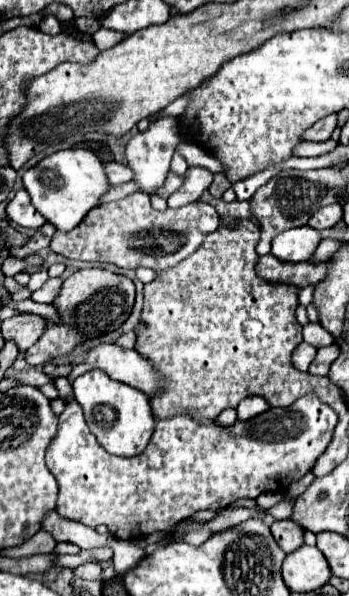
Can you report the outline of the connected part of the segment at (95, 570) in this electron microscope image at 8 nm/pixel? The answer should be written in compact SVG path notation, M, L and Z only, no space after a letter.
M83 564L83 566L79 566L77 570L75 570L75 574L79 576L79 578L83 578L83 580L95 580L95 578L99 578L101 576L101 566L99 564Z

